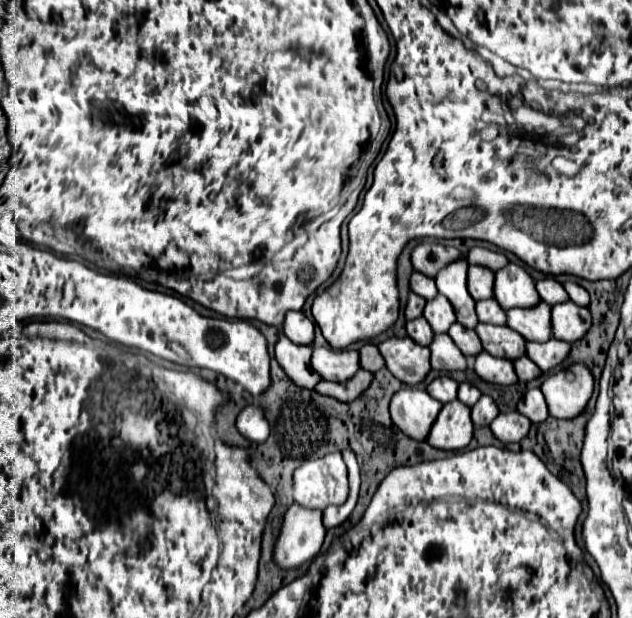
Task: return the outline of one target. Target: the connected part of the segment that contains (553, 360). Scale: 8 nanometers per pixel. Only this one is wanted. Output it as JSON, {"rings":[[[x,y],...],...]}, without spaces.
{"rings":[[[550,338],[548,342],[526,342],[526,354],[540,366],[540,370],[550,370],[560,364],[570,352],[570,344],[564,340]]]}

